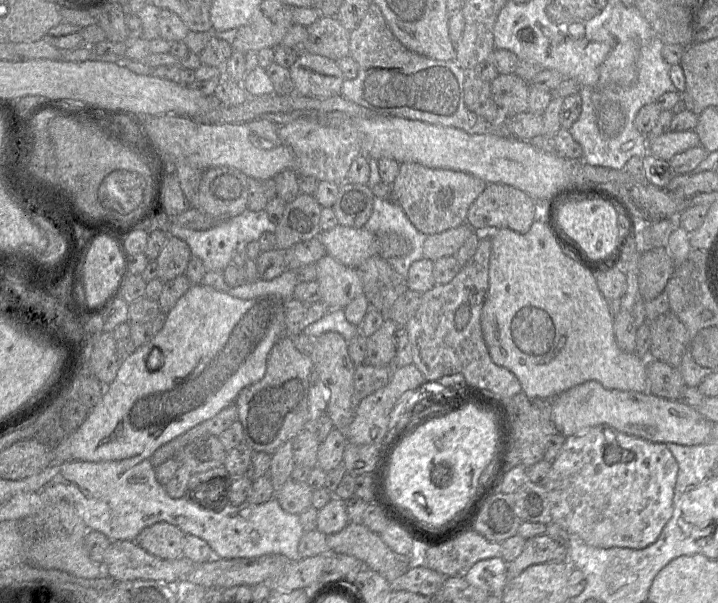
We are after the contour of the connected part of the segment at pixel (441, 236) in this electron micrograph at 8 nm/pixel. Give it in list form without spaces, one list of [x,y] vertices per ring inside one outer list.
[[[465,222],[441,233],[427,235],[423,245],[424,257],[434,262],[444,256],[455,256],[472,231]]]

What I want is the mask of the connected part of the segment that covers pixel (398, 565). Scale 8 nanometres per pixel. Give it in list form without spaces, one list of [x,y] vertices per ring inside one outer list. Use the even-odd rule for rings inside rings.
[[[349,522],[341,531],[327,535],[327,543],[331,552],[358,558],[388,582],[406,573],[415,561],[413,556],[401,556],[392,551],[379,533],[362,523]]]

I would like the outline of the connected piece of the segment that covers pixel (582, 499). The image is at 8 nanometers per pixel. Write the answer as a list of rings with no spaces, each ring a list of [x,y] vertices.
[[[597,425],[566,437],[565,443],[559,454],[552,462],[547,482],[544,487],[548,493],[552,521],[560,525],[568,533],[577,534],[586,544],[593,547],[643,549],[658,539],[662,529],[673,514],[673,497],[677,474],[678,463],[666,444],[655,443],[640,437],[629,435],[608,425]]]

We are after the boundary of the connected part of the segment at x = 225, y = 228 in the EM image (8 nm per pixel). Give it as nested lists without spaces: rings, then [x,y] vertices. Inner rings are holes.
[[[247,208],[241,214],[205,230],[187,229],[171,222],[168,236],[185,241],[190,248],[191,255],[203,262],[206,271],[223,271],[231,263],[235,252],[245,252],[245,247],[249,242],[258,241],[265,231],[274,233],[275,228],[276,224],[269,220],[265,210],[251,211]]]

